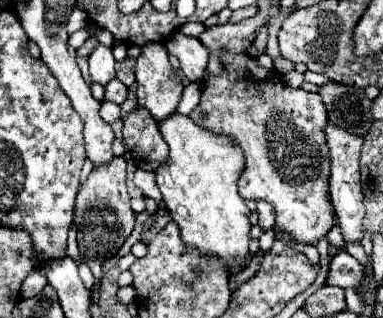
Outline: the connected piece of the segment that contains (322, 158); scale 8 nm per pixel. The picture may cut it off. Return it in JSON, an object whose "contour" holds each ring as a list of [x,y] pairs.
{"contour":[[[238,54],[232,60],[224,60],[224,76],[208,76],[202,90],[200,104],[192,110],[190,118],[218,136],[232,138],[244,152],[246,164],[240,174],[238,186],[242,198],[264,198],[276,208],[276,228],[286,232],[296,242],[314,244],[318,238],[326,236],[334,226],[332,210],[328,206],[328,176],[330,176],[330,158],[324,138],[326,110],[320,100],[320,94],[304,92],[302,88],[292,90],[286,86],[274,72],[268,72],[256,64],[254,58]]]}

